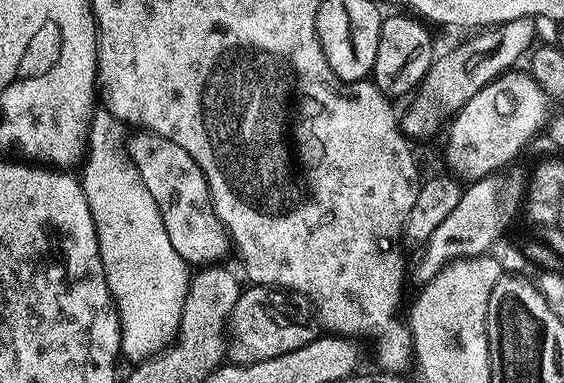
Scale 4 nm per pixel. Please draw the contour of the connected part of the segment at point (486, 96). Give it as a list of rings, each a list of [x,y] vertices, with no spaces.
[[[510,69],[492,79],[452,116],[449,136],[445,139],[445,163],[450,176],[473,184],[477,179],[508,168],[512,159],[536,137],[537,130],[540,132],[546,126],[547,100],[543,89],[539,89],[532,75],[517,70]]]

